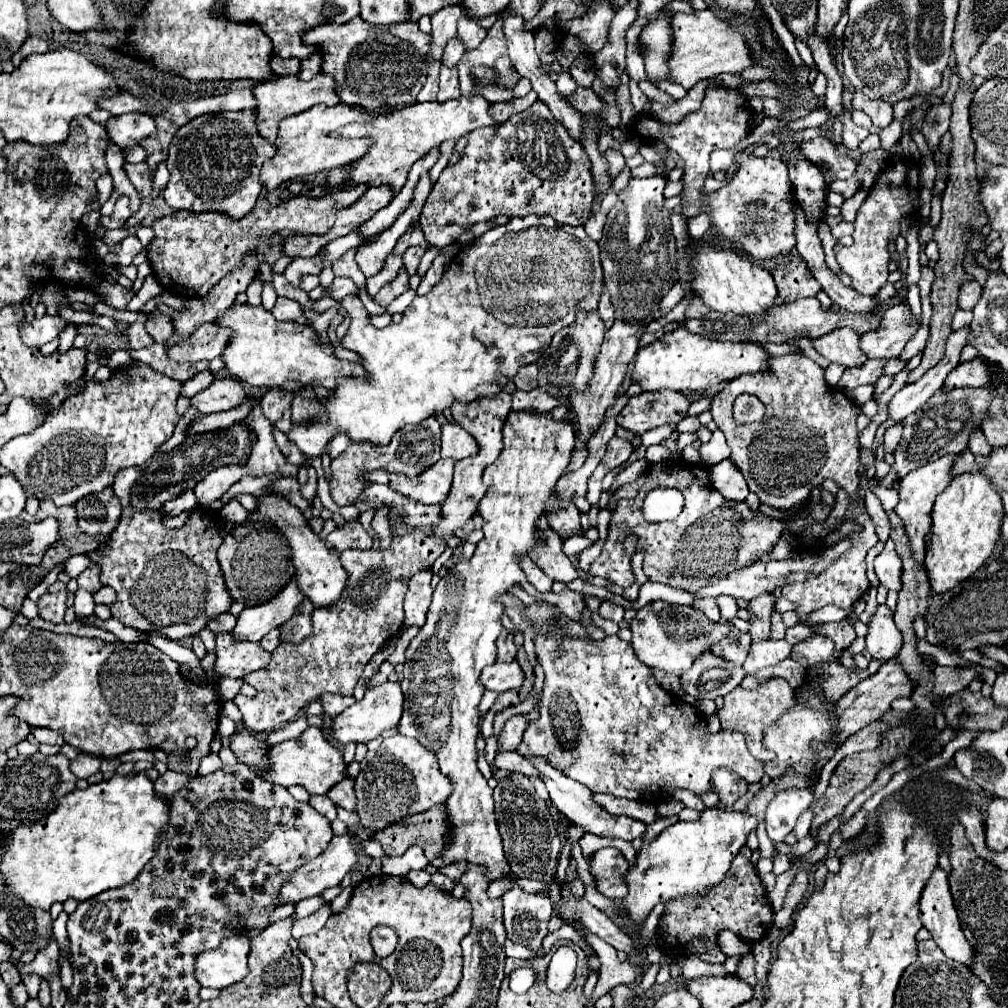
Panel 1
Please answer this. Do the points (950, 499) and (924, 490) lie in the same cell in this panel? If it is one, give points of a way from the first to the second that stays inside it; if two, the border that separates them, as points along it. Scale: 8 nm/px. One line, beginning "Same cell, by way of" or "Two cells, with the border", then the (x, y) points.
Two cells, with the border (925, 570), (926, 539), (928, 539), (932, 528), (930, 513), (933, 511), (934, 501), (937, 499), (937, 496), (949, 487), (953, 476)

